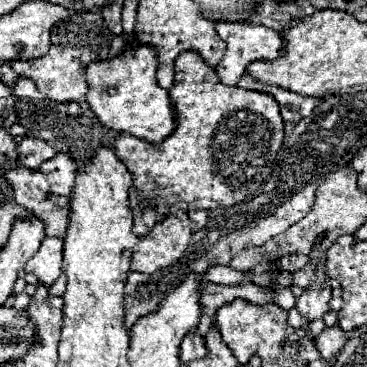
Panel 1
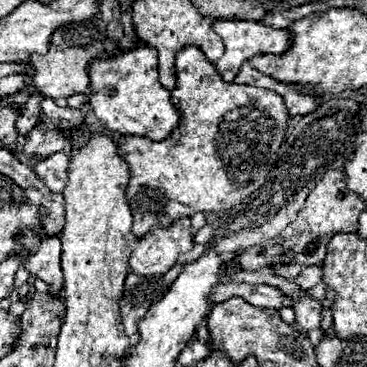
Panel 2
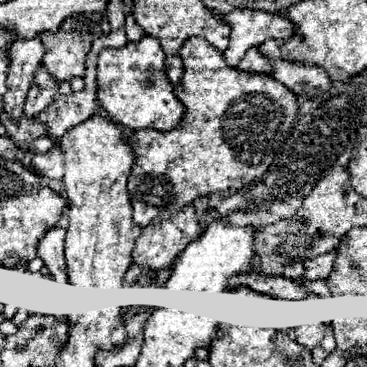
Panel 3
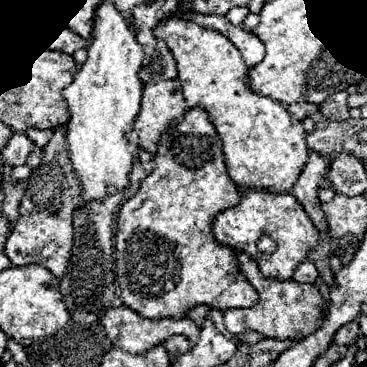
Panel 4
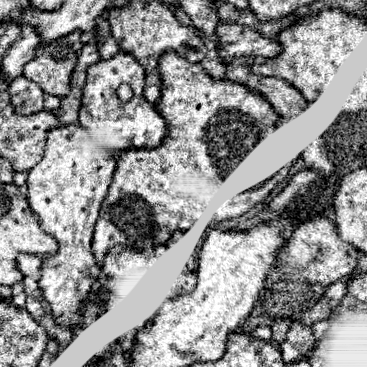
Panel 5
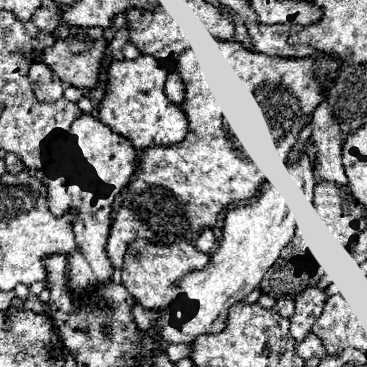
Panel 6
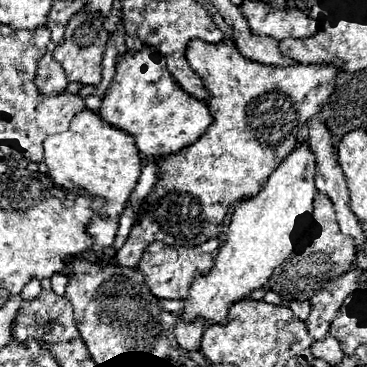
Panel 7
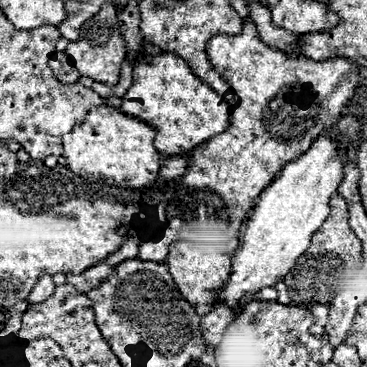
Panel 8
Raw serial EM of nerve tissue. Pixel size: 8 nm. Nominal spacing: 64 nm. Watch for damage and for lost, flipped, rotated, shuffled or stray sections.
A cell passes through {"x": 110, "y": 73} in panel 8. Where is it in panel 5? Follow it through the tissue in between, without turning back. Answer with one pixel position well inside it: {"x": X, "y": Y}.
{"x": 53, "y": 67}

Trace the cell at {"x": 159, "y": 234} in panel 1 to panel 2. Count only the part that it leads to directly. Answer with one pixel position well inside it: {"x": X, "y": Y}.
{"x": 155, "y": 253}

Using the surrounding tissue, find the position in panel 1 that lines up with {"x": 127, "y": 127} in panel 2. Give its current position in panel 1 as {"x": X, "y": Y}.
{"x": 127, "y": 129}

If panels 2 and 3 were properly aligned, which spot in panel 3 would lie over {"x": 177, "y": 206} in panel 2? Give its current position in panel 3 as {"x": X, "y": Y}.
{"x": 179, "y": 191}

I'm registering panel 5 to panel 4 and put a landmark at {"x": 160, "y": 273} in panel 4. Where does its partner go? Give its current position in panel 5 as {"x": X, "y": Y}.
{"x": 223, "y": 132}

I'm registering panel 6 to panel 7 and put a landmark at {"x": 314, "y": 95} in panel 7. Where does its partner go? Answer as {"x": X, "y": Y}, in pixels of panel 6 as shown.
{"x": 321, "y": 87}

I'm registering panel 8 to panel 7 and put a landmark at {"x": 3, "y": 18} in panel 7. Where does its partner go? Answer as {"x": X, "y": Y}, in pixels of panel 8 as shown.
{"x": 13, "y": 18}

